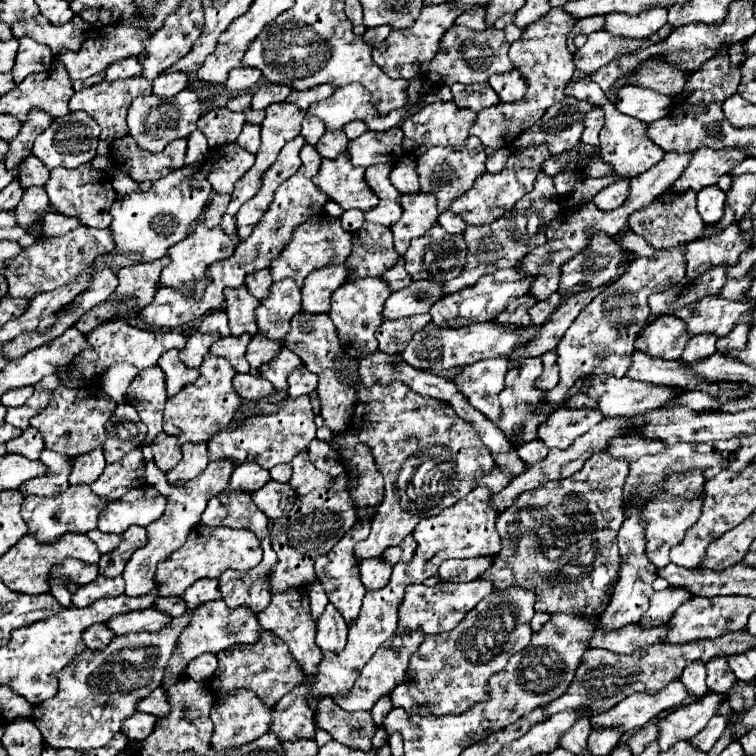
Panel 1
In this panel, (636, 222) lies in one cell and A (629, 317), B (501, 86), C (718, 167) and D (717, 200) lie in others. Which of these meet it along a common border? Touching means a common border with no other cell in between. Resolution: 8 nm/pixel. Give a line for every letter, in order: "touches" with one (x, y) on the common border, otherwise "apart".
A: touches (671, 247)
B: apart
C: touches (685, 190)
D: touches (698, 210)

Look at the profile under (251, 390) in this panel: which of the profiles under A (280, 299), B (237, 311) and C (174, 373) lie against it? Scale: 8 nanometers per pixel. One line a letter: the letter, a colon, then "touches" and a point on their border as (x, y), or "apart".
A: apart
B: apart
C: apart

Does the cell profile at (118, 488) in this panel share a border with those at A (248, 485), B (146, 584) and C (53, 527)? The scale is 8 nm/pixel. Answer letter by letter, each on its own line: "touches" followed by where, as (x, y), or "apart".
A: apart
B: touches (144, 475)
C: touches (96, 494)

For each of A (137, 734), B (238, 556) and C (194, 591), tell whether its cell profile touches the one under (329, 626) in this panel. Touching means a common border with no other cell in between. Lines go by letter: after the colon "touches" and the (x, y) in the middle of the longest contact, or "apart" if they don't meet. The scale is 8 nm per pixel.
A: apart
B: apart
C: apart

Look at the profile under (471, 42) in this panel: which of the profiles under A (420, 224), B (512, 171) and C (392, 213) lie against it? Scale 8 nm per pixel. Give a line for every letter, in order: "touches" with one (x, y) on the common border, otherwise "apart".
A: apart
B: apart
C: apart

